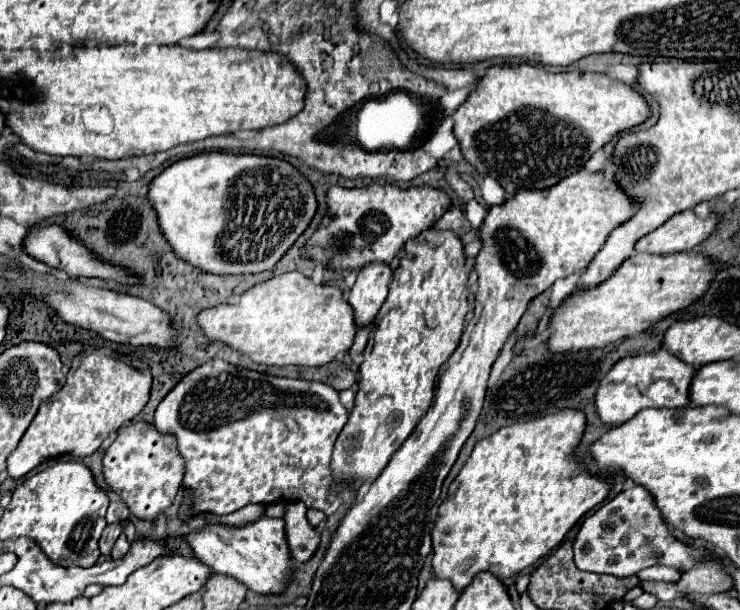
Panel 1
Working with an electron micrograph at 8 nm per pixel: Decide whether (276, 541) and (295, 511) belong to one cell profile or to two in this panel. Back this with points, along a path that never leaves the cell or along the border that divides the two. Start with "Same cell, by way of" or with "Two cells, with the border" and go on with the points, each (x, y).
Two cells, with the border (283, 518), (285, 522), (285, 535), (288, 543), (291, 560)

